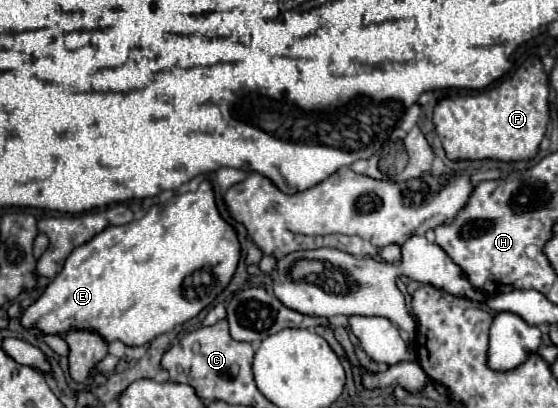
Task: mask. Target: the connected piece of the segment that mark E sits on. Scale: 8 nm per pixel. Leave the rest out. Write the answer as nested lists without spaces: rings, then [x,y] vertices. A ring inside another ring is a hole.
[[[206,179],[200,183],[200,187],[196,191],[188,191],[184,193],[184,197],[176,197],[174,201],[170,203],[164,203],[164,209],[162,205],[152,205],[150,211],[138,219],[138,221],[132,221],[132,223],[126,223],[122,227],[106,227],[102,233],[98,233],[94,239],[90,239],[86,245],[80,245],[78,249],[74,249],[74,253],[70,253],[70,257],[66,259],[66,265],[62,269],[62,273],[46,287],[44,295],[34,303],[30,305],[24,313],[22,313],[22,319],[20,323],[24,327],[38,327],[42,329],[44,333],[62,333],[66,329],[74,329],[74,325],[82,325],[82,329],[98,329],[98,333],[102,333],[102,337],[106,337],[106,341],[116,341],[120,339],[122,343],[126,345],[144,345],[148,341],[152,341],[154,337],[162,335],[162,333],[168,333],[172,331],[176,325],[182,325],[186,321],[190,321],[192,317],[196,317],[204,307],[208,307],[224,289],[226,285],[230,283],[232,275],[236,273],[236,267],[238,267],[238,261],[240,261],[240,241],[238,241],[238,233],[236,229],[226,223],[216,207],[216,201],[214,201],[214,187],[212,183]],[[192,273],[194,277],[194,285],[192,287],[184,287],[184,279]]]

